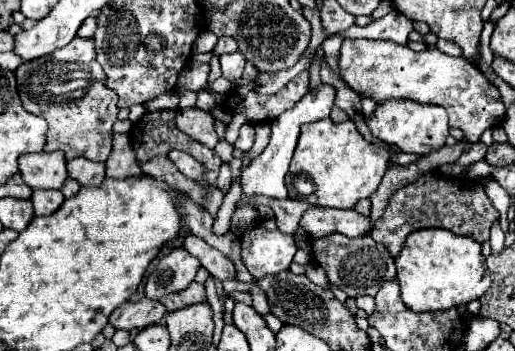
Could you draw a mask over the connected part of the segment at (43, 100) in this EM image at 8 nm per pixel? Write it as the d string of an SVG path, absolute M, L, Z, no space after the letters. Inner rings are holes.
M76 36L70 44L60 50L54 50L50 56L20 64L16 70L16 80L22 106L30 114L38 114L48 122L44 146L46 152L62 150L66 154L66 160L72 160L76 156L86 156L96 162L108 160L112 152L112 126L118 114L118 94L104 84L106 74L96 62L92 38ZM44 62L60 62L64 66L74 66L70 66L70 70L60 76L44 76Z

